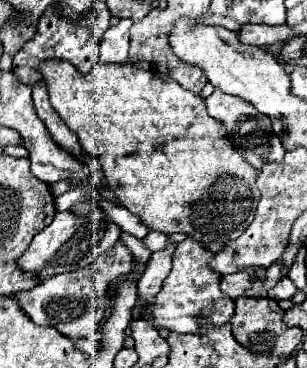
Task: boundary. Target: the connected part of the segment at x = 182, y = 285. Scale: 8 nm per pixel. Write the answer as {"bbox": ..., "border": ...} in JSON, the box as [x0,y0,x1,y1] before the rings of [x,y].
{"bbox":[149,237,235,333],"border":[[[191,237],[177,243],[177,249],[173,253],[173,269],[169,277],[165,279],[163,289],[155,297],[155,305],[149,307],[149,313],[153,315],[151,323],[157,329],[167,327],[167,331],[195,333],[201,327],[199,325],[201,319],[211,321],[215,327],[219,327],[219,325],[225,325],[233,317],[235,303],[227,295],[223,295],[223,291],[219,289],[221,275],[211,271],[209,267],[211,257],[213,253],[207,251],[201,243],[197,243]]]}

